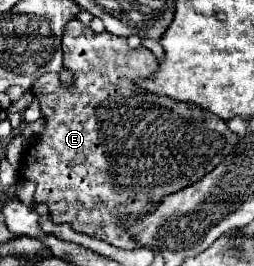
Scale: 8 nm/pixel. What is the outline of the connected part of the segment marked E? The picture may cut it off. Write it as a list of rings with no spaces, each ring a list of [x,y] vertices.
[[[71,19],[65,25],[63,67],[73,71],[73,87],[61,87],[59,73],[45,73],[31,87],[47,125],[35,143],[25,149],[19,177],[37,183],[33,199],[35,203],[49,205],[55,223],[69,223],[75,231],[107,241],[119,249],[135,249],[135,241],[117,227],[117,217],[129,213],[145,215],[155,209],[163,195],[175,193],[211,173],[237,143],[237,133],[233,133],[221,117],[195,103],[181,103],[137,87],[137,81],[157,73],[159,61],[155,55],[147,47],[131,49],[127,39],[109,35],[107,31],[93,33],[79,19]]]

